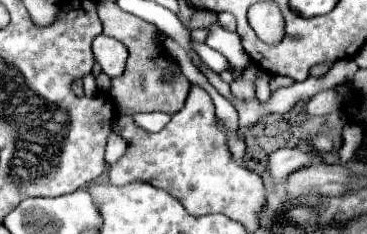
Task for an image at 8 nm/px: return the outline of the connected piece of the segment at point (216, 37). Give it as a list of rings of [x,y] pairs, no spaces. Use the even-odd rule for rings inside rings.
[[[216,22],[210,26],[210,36],[208,36],[206,44],[208,44],[210,48],[222,52],[222,54],[226,56],[226,60],[228,60],[234,68],[244,68],[244,66],[250,62],[248,54],[244,52],[244,48],[242,48],[242,44],[240,44],[238,34],[224,30],[224,28],[218,26]]]

